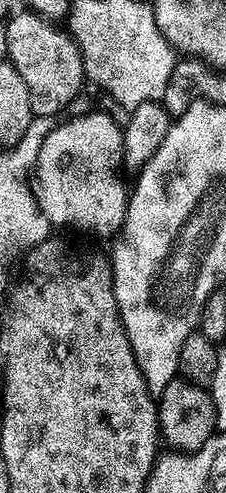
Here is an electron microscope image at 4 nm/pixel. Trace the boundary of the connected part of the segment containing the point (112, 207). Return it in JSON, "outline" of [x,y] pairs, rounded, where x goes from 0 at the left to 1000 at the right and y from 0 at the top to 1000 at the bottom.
{"outline":[[[403,225],[389,233],[332,233],[265,247],[190,282],[181,310],[146,341],[146,385],[173,406],[173,422],[226,450],[230,462],[354,460],[367,469],[425,469],[438,477],[522,479],[553,448],[566,373],[544,373],[527,347],[544,339],[544,258],[491,233],[456,225]]]}

